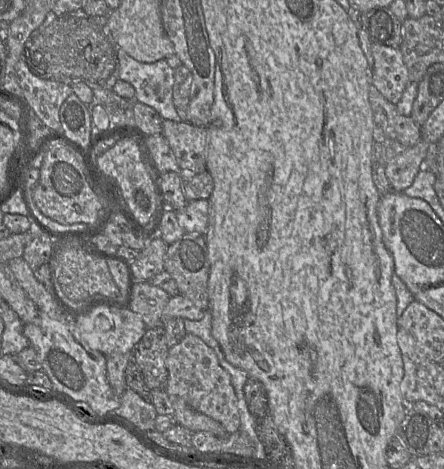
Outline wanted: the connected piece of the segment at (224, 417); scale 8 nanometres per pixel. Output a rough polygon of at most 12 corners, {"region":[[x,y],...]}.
{"region":[[186,334],[166,358],[169,397],[240,430],[229,373]]}

